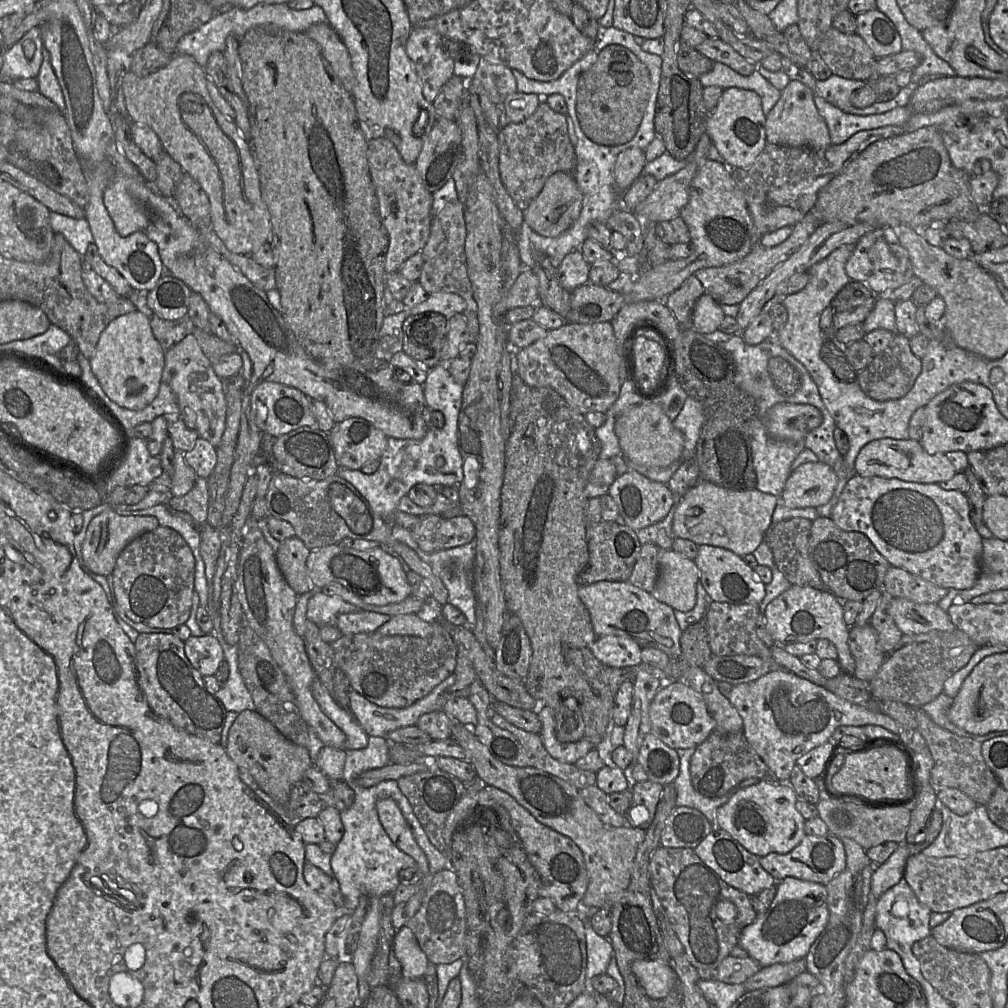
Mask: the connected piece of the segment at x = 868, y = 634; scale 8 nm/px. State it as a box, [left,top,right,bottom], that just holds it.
[848,624,886,682]

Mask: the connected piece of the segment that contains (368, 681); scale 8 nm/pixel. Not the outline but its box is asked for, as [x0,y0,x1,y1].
[331,632,457,708]

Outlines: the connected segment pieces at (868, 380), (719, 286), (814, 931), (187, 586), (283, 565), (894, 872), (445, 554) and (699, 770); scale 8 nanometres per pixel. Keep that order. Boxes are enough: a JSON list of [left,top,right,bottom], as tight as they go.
[[857,333,922,401],[694,212,819,305],[738,877,829,967],[111,525,195,628],[276,536,314,595],[862,844,910,926],[392,525,477,626],[690,732,780,798]]

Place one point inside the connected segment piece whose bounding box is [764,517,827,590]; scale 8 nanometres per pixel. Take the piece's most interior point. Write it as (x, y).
(788, 539)

